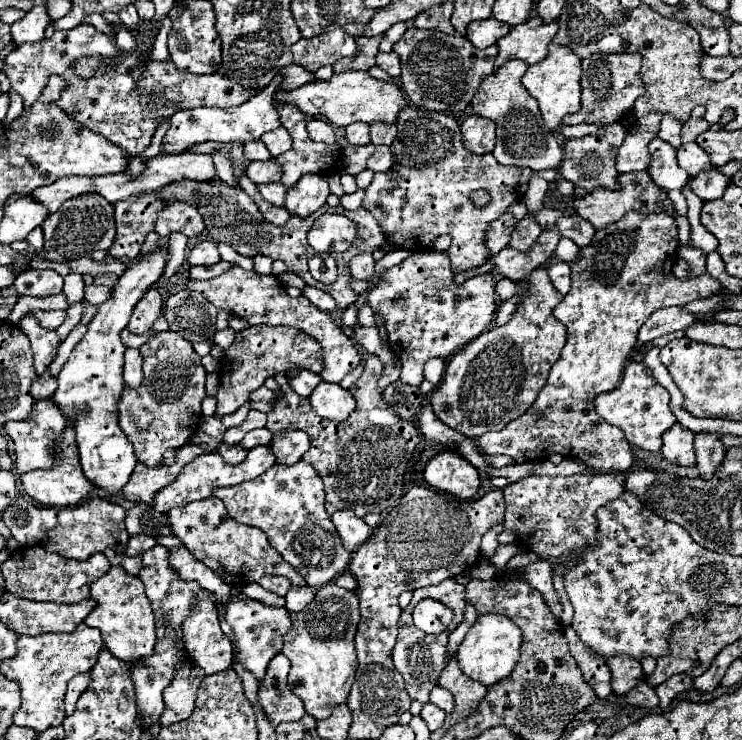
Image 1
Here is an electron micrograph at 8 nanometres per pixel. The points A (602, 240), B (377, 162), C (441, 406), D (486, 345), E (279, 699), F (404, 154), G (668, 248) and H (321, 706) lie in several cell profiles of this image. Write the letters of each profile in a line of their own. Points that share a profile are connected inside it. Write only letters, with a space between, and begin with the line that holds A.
A G
B
C D
E
F
H

